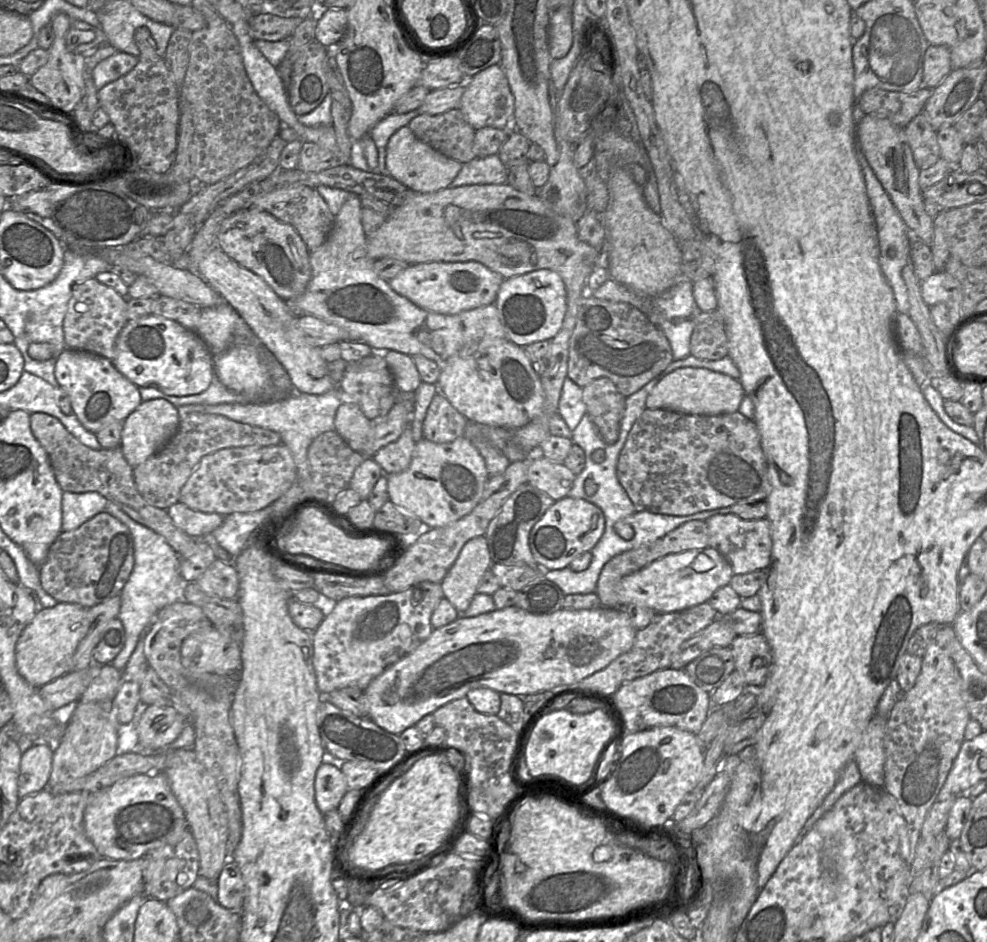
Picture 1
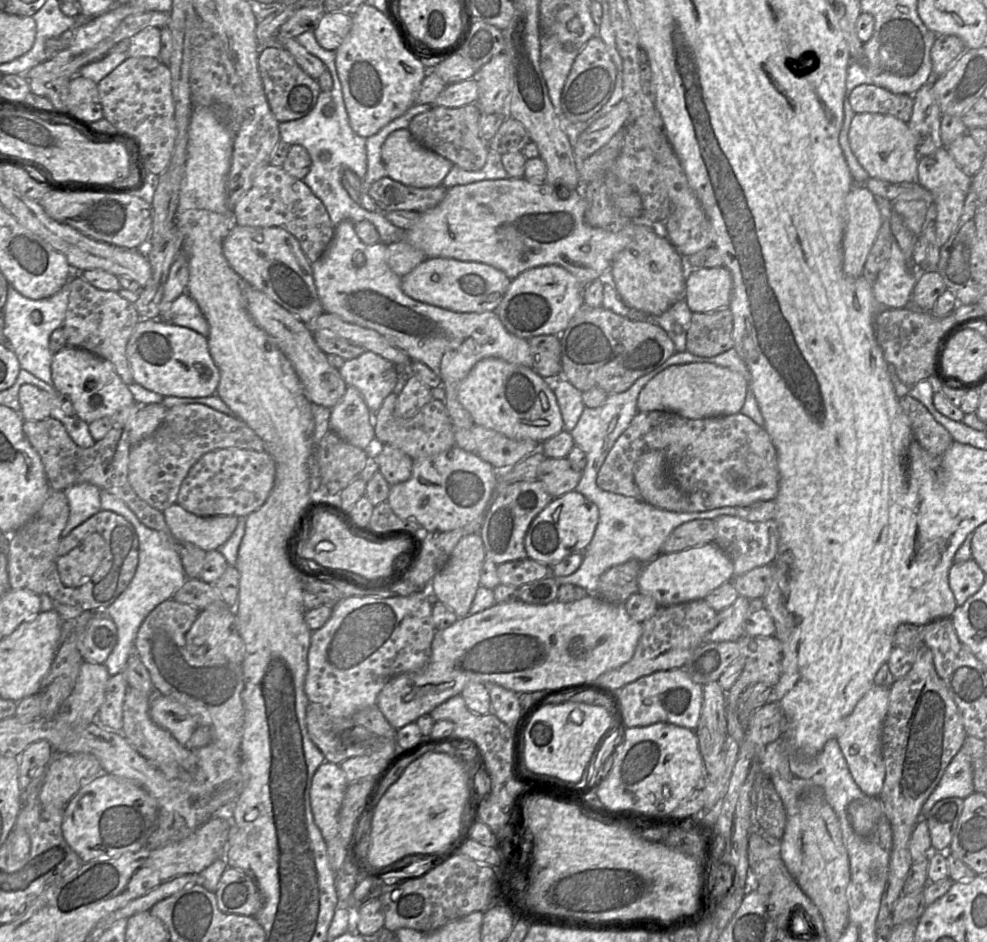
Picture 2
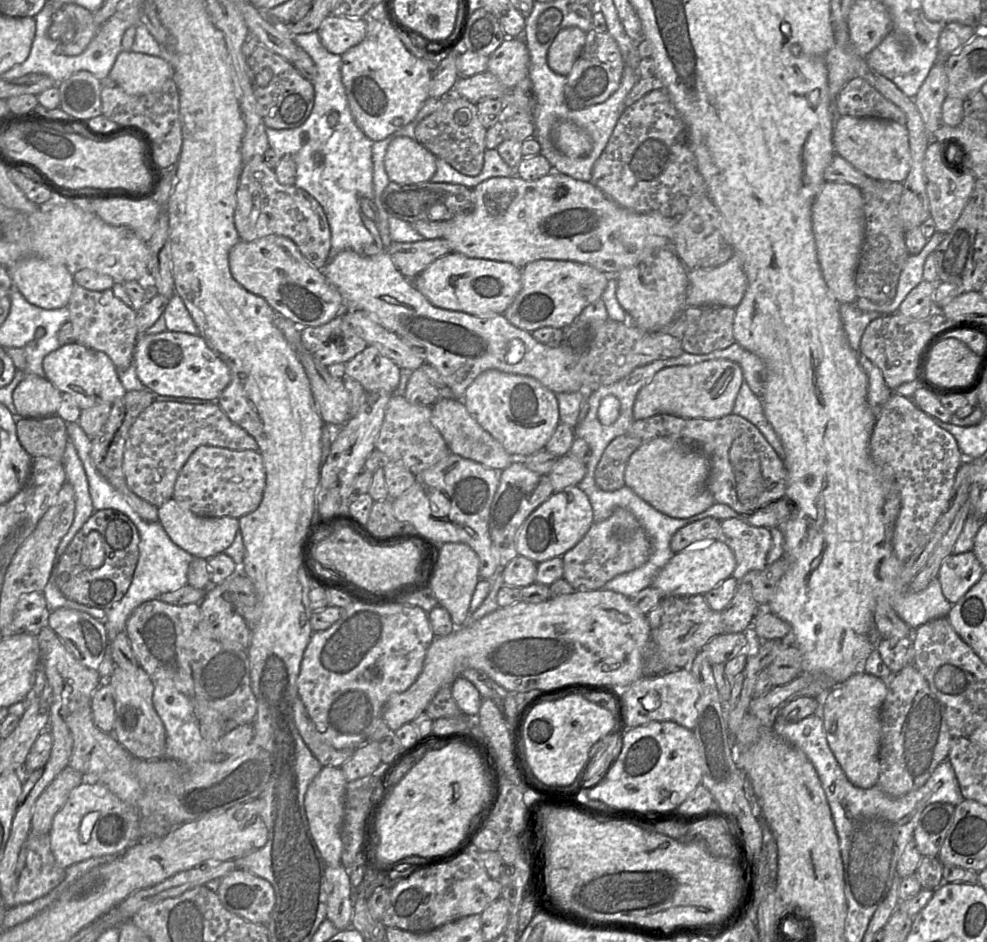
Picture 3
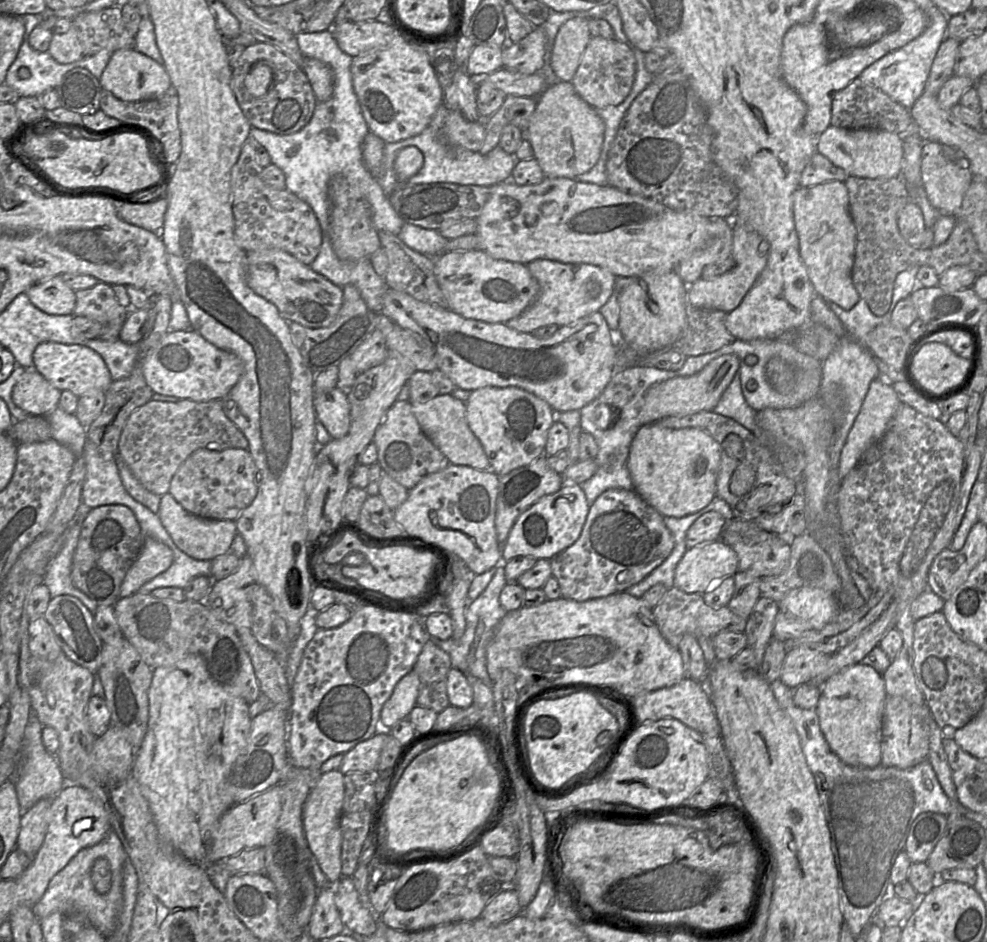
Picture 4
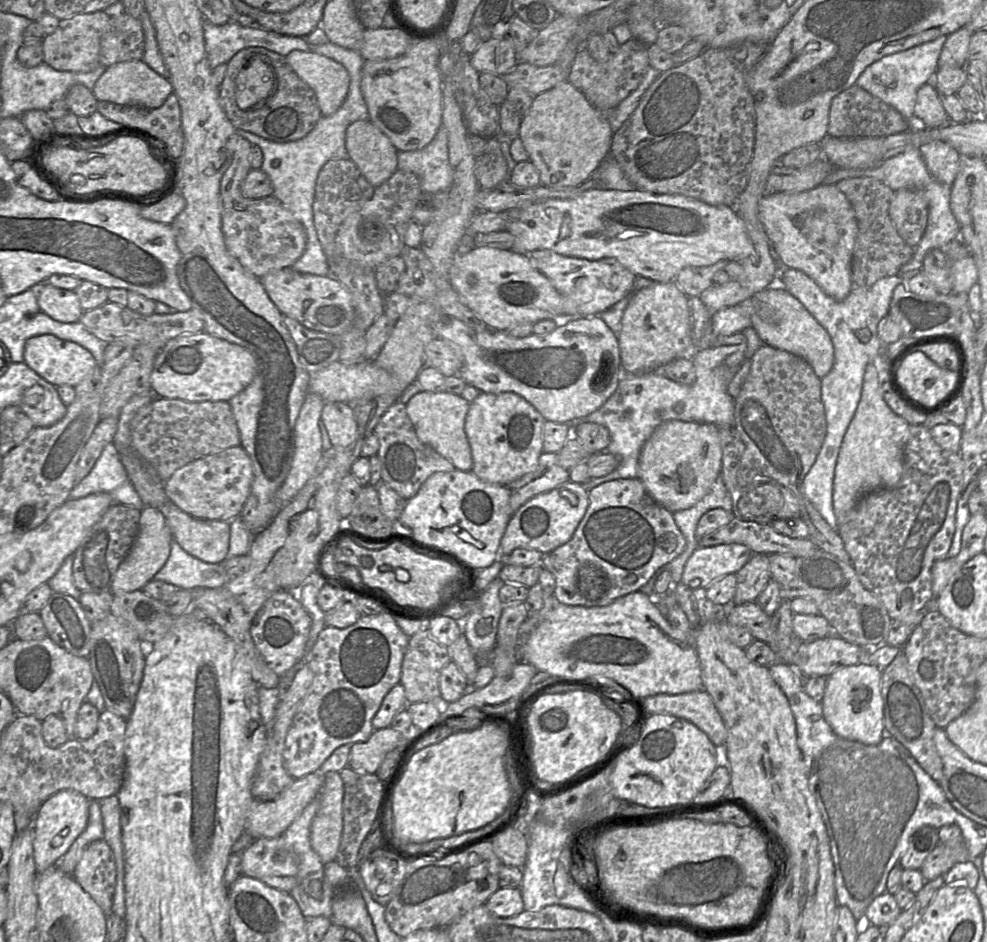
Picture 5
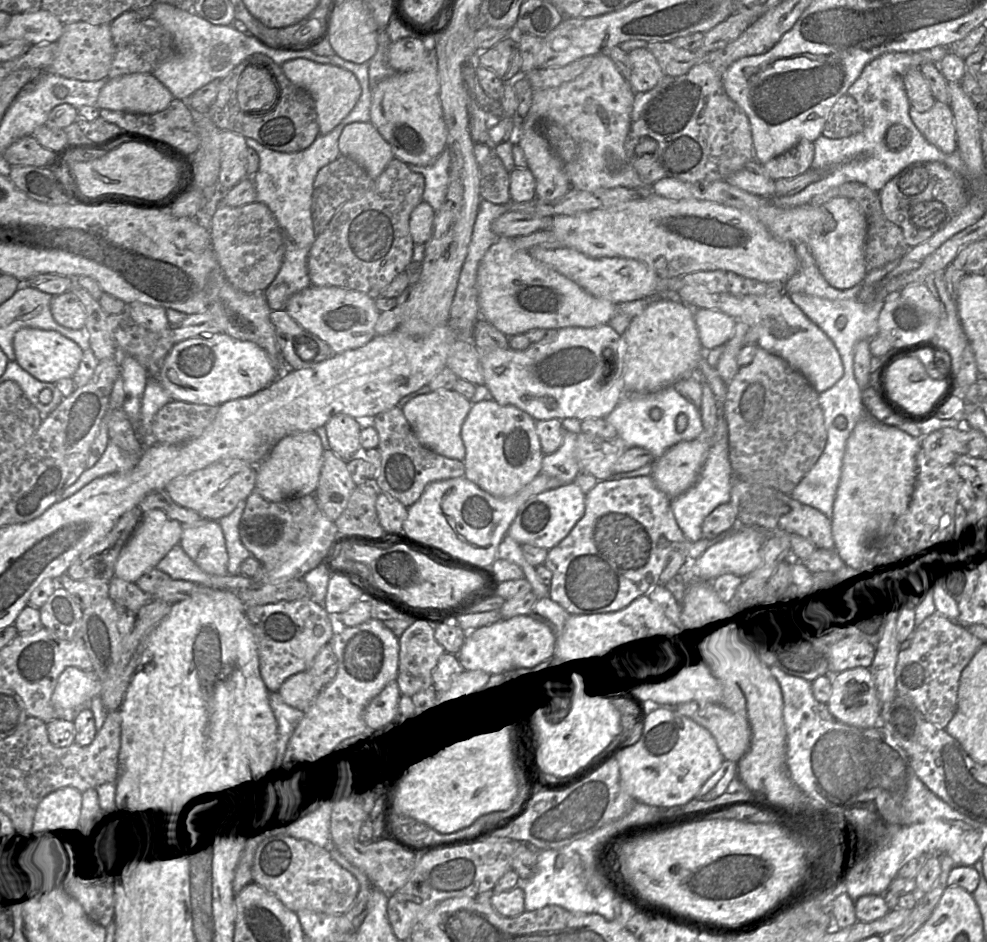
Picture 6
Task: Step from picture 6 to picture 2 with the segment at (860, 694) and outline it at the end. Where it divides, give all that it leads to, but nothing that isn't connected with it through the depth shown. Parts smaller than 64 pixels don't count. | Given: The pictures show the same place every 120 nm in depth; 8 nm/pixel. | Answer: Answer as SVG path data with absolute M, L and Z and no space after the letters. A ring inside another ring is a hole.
M875 684L844 720L844 730L836 738L853 780L865 795L871 797L879 796L885 778L882 727L888 710L889 693L890 688Z

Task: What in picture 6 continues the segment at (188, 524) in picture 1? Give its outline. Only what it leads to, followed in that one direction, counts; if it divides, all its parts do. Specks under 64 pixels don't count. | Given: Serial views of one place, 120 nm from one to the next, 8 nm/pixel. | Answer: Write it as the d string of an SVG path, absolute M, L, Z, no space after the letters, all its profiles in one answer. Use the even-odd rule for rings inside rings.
M202 519L196 525L183 527L179 545L203 571L214 575L228 573L226 543L218 521Z

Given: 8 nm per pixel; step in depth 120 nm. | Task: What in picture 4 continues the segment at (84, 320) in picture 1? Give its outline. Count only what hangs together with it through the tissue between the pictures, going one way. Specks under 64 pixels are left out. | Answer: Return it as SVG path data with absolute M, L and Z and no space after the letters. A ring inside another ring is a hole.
M99 282L91 288L75 293L76 304L73 315L87 317L104 326L104 335L95 339L118 339L129 309L118 302L112 286Z

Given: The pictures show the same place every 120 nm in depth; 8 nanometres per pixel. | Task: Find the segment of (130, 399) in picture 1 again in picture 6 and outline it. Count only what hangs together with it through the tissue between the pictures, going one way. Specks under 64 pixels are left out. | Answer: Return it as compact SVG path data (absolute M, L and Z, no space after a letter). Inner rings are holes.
M21 328L13 337L15 362L39 381L56 383L63 378L73 378L84 350L74 341L56 331Z

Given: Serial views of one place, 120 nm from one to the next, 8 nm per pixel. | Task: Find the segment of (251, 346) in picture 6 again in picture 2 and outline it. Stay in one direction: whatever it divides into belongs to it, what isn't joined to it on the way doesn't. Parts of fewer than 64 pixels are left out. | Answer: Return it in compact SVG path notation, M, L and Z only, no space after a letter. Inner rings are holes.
M141 319L127 344L127 359L134 382L164 397L199 398L216 394L220 371L215 364L206 337L187 327L161 319Z

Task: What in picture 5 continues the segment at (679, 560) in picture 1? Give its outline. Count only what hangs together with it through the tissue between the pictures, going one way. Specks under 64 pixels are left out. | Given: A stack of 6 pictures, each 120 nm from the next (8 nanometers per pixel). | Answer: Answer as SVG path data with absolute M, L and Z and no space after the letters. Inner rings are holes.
M738 543L698 546L684 566L681 583L702 593L722 576L736 574L752 554L747 546Z

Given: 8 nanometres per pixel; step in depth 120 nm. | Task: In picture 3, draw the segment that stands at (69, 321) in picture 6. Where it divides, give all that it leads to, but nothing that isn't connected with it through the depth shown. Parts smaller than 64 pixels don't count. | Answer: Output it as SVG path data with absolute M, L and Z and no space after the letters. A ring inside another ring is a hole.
M39 257L24 258L10 268L13 289L18 290L30 303L46 310L66 307L70 300L74 280L71 271L62 264L52 264Z

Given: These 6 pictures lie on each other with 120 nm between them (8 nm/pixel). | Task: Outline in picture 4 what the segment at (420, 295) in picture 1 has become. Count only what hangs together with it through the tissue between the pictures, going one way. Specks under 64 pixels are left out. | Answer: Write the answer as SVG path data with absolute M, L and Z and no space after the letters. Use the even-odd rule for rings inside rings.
M480 249L441 253L434 258L434 274L449 310L487 323L506 323L528 308L539 293L527 265L495 259Z

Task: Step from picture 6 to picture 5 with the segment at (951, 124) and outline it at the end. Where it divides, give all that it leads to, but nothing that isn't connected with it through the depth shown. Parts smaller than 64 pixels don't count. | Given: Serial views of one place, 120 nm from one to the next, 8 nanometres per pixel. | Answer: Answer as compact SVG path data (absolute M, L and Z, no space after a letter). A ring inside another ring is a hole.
M942 141L923 145L920 152L930 174L938 182L952 186L959 172L959 152Z

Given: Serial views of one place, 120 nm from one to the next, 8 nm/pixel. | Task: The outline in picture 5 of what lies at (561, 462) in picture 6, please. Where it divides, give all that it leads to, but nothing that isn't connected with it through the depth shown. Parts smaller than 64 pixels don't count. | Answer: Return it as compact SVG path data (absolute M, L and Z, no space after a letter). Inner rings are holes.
M542 452L533 470L506 485L511 493L509 504L512 513L532 497L553 490L569 480L569 471L558 463L558 453Z

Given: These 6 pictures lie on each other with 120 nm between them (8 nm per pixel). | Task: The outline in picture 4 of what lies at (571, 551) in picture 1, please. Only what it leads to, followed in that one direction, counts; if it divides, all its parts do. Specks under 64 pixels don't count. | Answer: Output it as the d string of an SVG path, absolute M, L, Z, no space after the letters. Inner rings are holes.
M565 483L557 492L540 498L515 521L502 544L502 561L507 562L516 556L550 560L579 538L589 508L586 495L578 484Z

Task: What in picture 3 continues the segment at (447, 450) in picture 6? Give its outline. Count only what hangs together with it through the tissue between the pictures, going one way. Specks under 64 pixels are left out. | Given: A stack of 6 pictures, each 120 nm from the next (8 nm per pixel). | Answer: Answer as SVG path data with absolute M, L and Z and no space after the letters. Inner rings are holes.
M438 399L431 406L431 423L440 432L450 453L480 463L485 467L502 471L517 458L509 454L504 447L485 431L468 413L463 402L456 399Z

